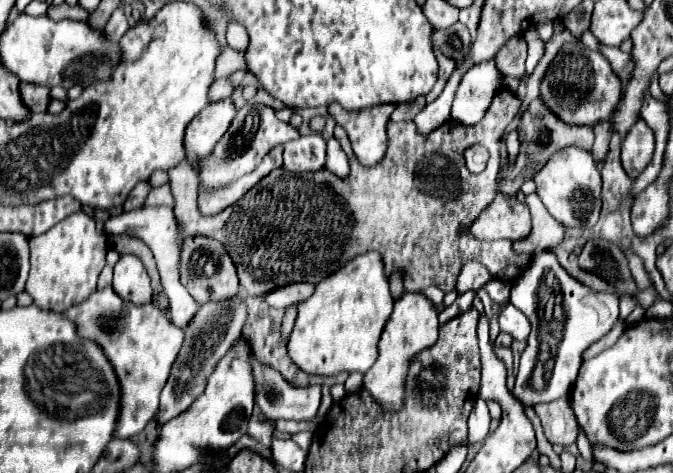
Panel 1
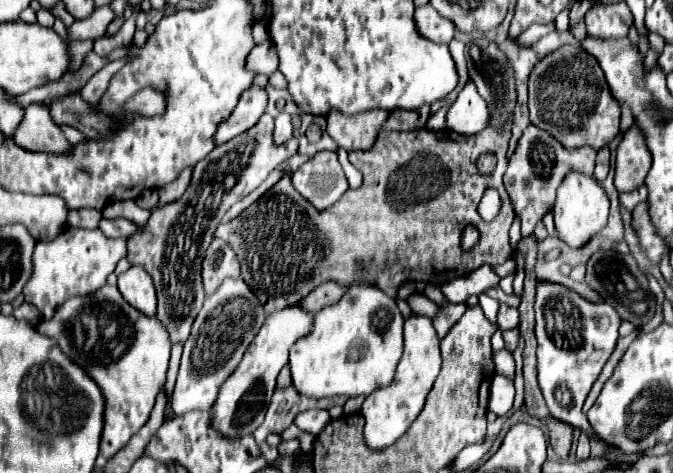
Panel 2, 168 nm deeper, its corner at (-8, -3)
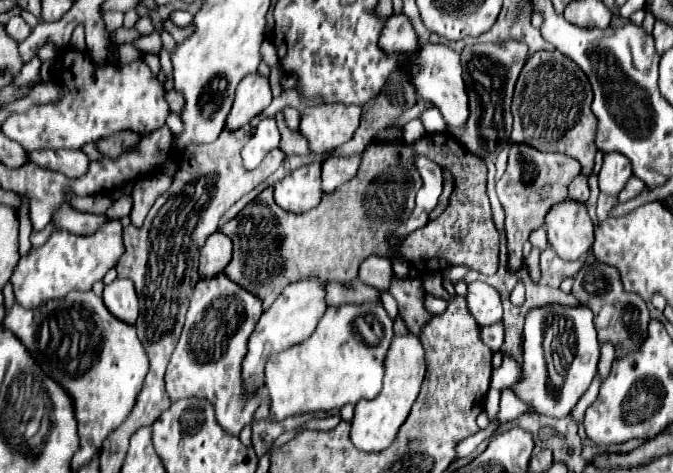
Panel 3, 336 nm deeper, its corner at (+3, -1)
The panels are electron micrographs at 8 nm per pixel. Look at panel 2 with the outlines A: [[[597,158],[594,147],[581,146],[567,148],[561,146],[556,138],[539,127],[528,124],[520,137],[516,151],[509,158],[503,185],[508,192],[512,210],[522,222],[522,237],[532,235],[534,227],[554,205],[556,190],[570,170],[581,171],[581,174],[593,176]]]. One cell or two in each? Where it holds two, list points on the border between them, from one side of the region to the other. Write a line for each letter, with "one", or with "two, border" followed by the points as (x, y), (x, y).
A: one

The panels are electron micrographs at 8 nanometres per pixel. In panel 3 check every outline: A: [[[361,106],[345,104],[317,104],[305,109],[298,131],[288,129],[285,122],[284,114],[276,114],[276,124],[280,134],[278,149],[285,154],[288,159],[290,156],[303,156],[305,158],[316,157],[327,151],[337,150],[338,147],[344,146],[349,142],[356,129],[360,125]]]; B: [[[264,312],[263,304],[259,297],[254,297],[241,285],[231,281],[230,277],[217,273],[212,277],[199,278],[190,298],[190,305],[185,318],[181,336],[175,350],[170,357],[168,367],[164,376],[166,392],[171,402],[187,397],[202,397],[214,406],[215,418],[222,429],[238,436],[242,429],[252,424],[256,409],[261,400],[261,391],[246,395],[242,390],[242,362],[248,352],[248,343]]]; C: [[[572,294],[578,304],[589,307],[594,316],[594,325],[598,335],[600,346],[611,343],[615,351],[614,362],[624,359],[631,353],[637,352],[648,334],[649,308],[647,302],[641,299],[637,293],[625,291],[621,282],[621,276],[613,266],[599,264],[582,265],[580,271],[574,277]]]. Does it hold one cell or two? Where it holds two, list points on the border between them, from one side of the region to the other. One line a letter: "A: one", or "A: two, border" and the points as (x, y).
A: two, border (298, 130), (306, 143), (313, 156)
B: one
C: one

